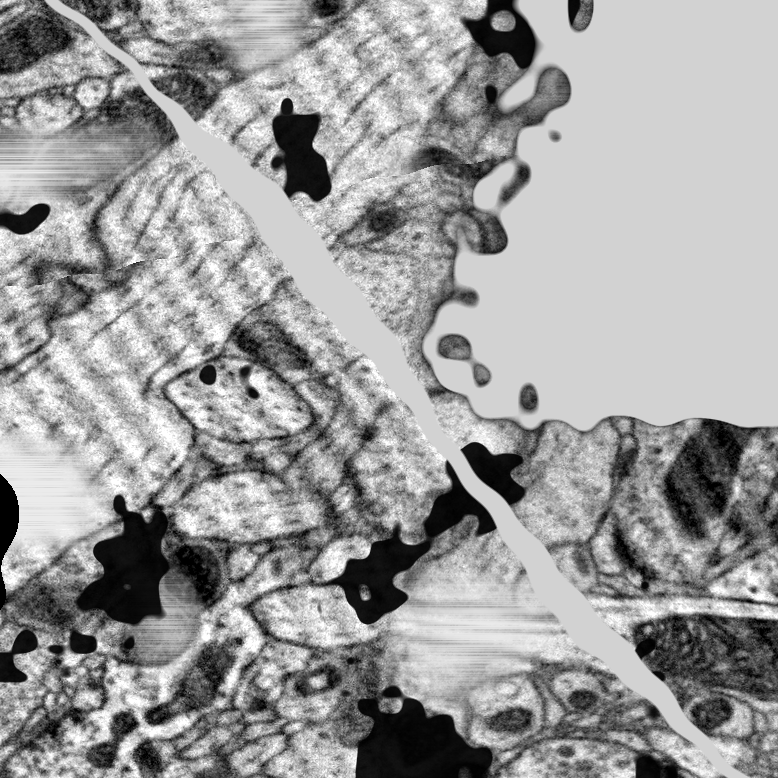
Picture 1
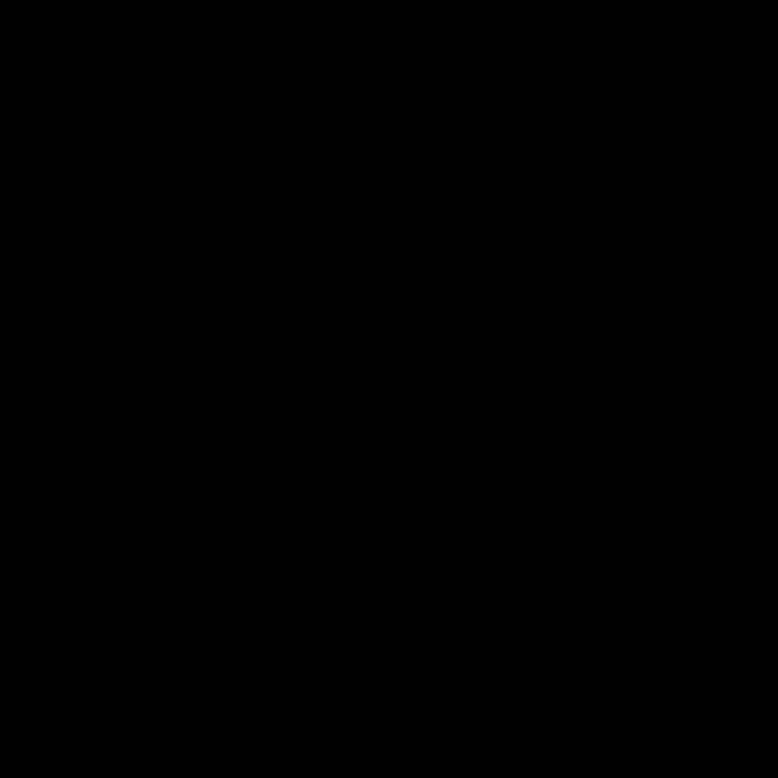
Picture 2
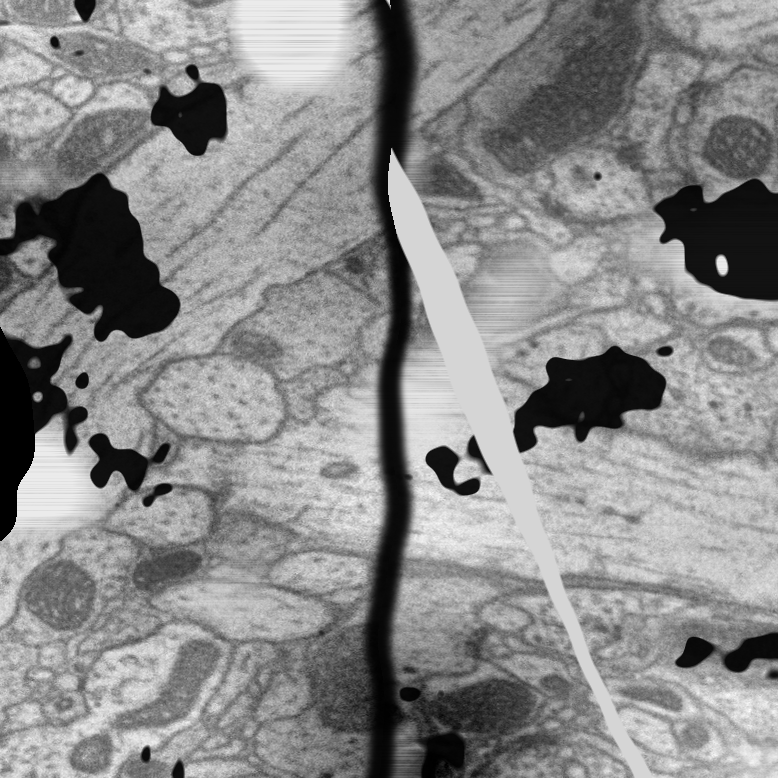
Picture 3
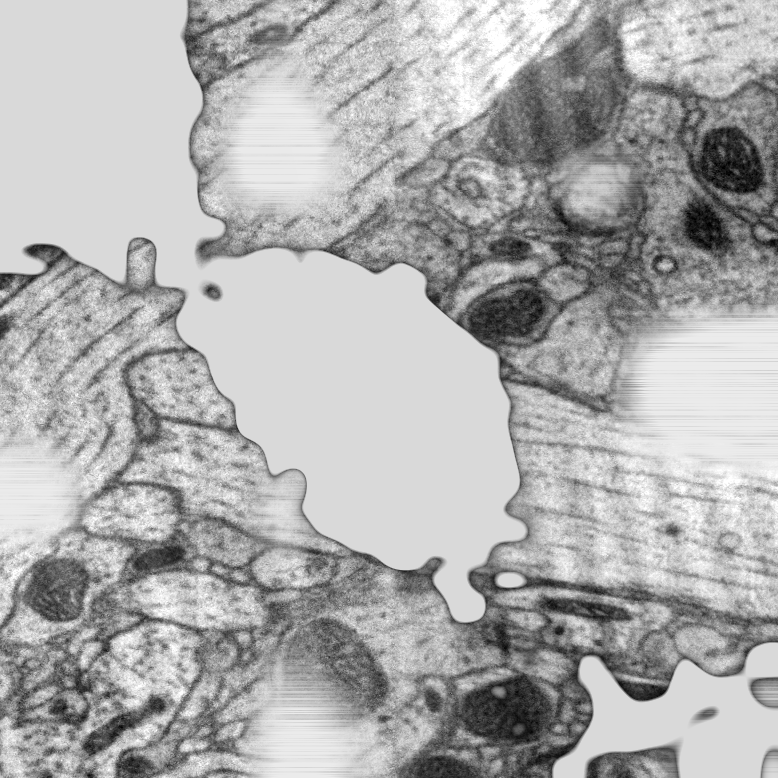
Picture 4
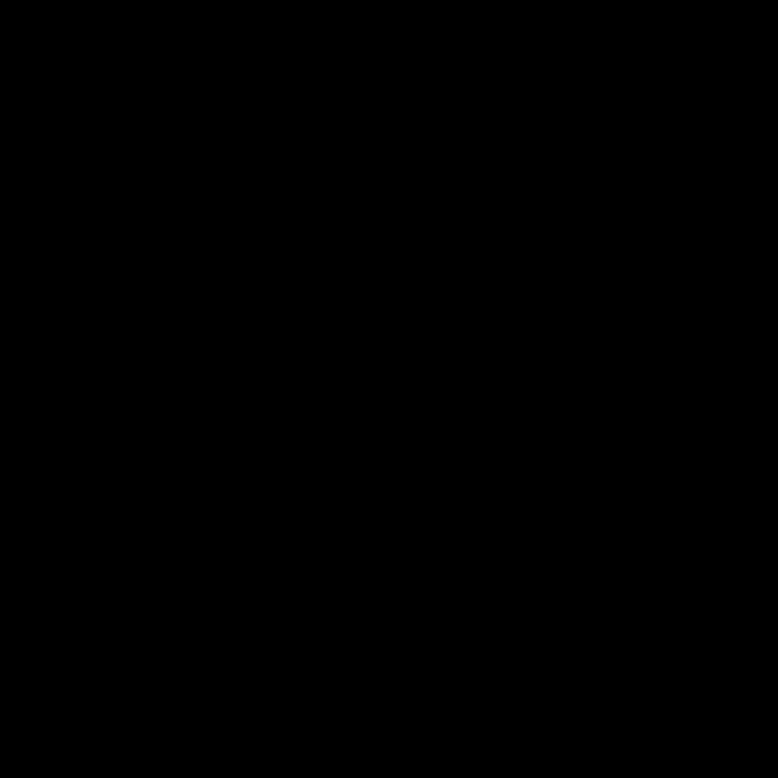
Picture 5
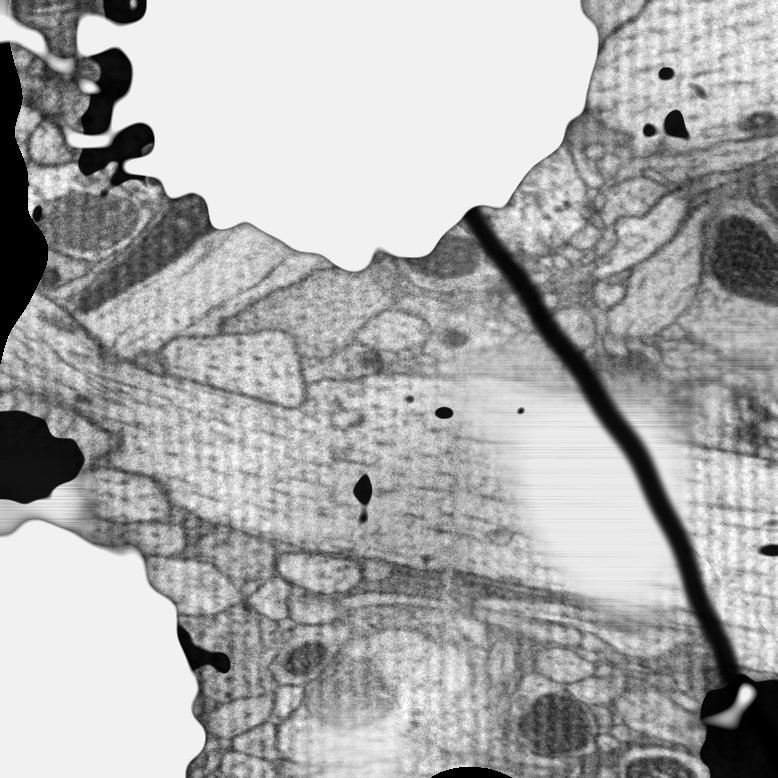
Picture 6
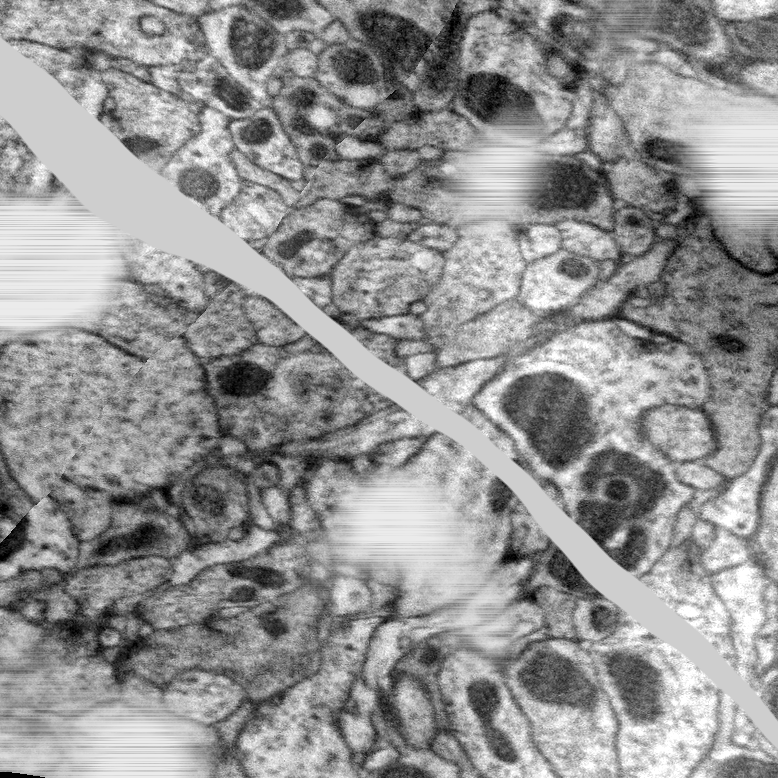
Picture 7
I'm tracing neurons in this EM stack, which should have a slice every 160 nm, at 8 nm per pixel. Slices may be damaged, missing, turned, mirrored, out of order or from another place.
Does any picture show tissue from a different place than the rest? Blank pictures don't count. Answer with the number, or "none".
7

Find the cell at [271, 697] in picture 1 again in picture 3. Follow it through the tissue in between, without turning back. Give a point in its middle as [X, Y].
[249, 656]

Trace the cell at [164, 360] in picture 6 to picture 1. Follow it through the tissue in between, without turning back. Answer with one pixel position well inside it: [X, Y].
[240, 401]

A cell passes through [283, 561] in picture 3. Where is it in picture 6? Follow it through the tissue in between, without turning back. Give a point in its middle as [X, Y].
[324, 575]

